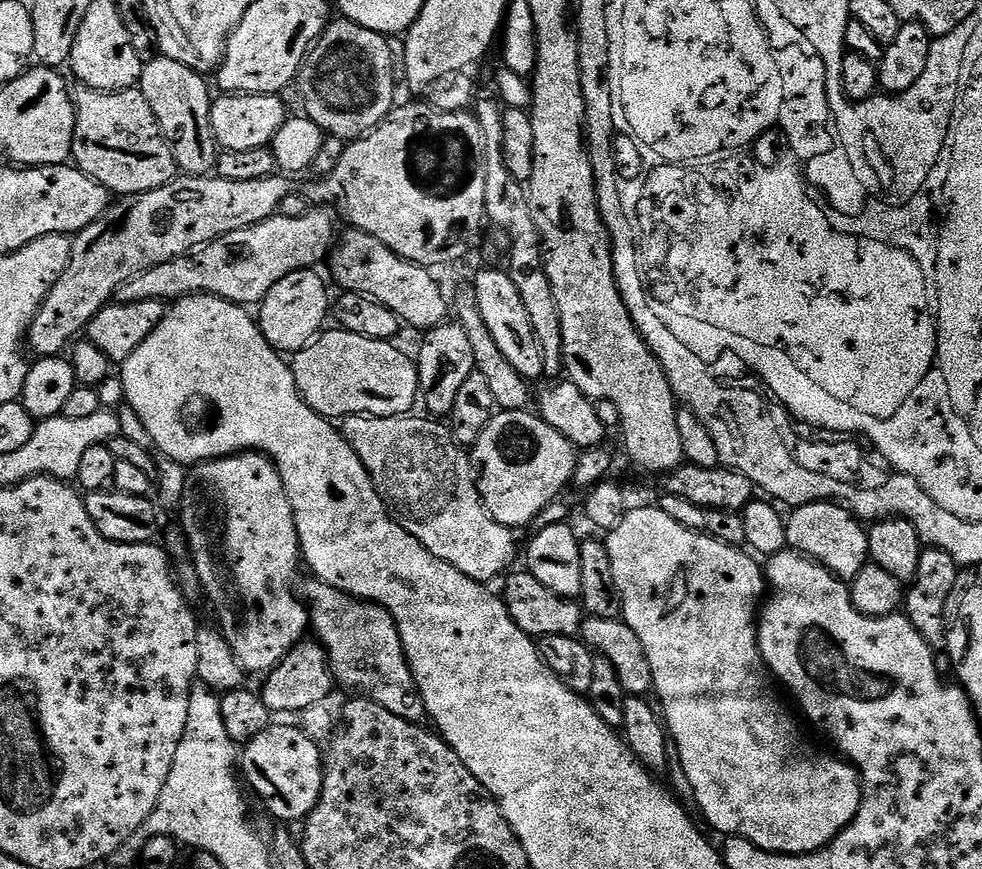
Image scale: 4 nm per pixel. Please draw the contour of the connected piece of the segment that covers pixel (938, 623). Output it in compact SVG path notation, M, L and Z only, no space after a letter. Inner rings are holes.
M925 547L918 558L916 577L907 585L902 605L908 621L915 626L918 634L922 634L922 638L936 653L936 665L942 674L947 673L952 666L952 659L947 654L948 623L944 621L944 615L946 614L948 599L954 590L954 582L959 573L960 568L956 563L956 559L946 550Z

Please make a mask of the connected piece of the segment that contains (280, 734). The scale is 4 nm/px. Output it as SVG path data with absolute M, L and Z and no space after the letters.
M273 723L272 727L262 730L258 738L254 738L249 744L243 745L244 752L238 756L238 768L242 773L242 780L256 791L256 796L272 811L276 820L297 820L303 822L308 819L309 814L316 809L322 794L324 785L324 758L322 748L315 740L311 740L299 727L288 724Z

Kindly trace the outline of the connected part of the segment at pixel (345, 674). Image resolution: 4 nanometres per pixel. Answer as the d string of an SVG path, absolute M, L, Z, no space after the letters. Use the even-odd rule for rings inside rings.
M315 578L309 581L303 585L302 596L310 609L310 628L326 650L335 683L349 688L357 697L386 706L398 718L423 725L428 711L408 665L408 653L404 651L400 627L393 616L370 600L350 596Z

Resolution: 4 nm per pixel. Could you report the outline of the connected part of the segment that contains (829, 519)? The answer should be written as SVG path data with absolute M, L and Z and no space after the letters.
M814 500L800 508L792 508L786 516L786 538L788 548L793 552L802 552L812 560L817 560L821 566L828 568L838 579L851 582L869 563L868 533L865 525L852 513L851 508L831 500Z

